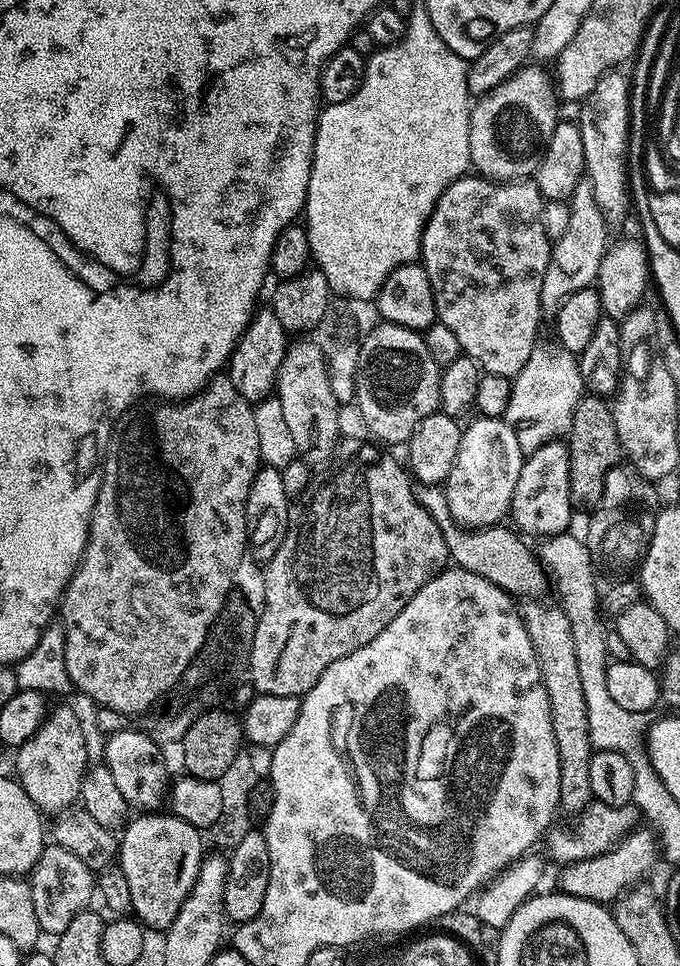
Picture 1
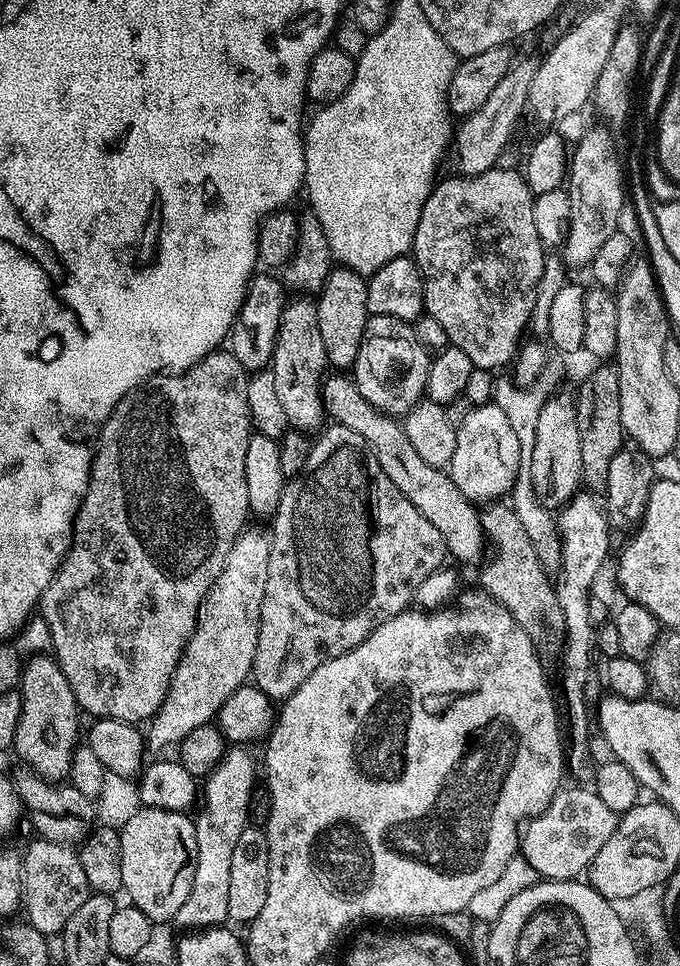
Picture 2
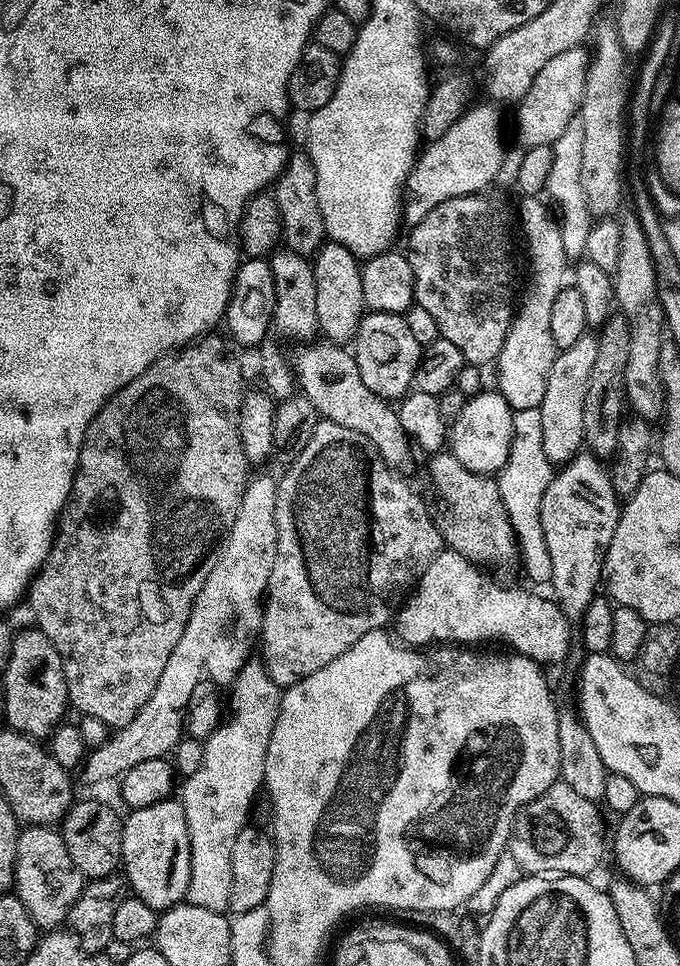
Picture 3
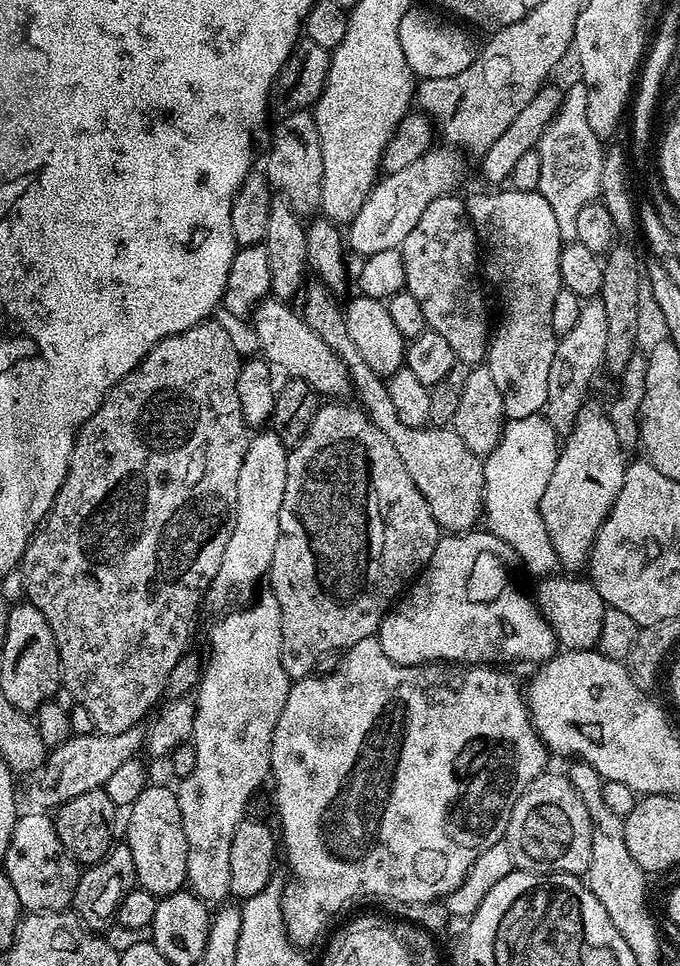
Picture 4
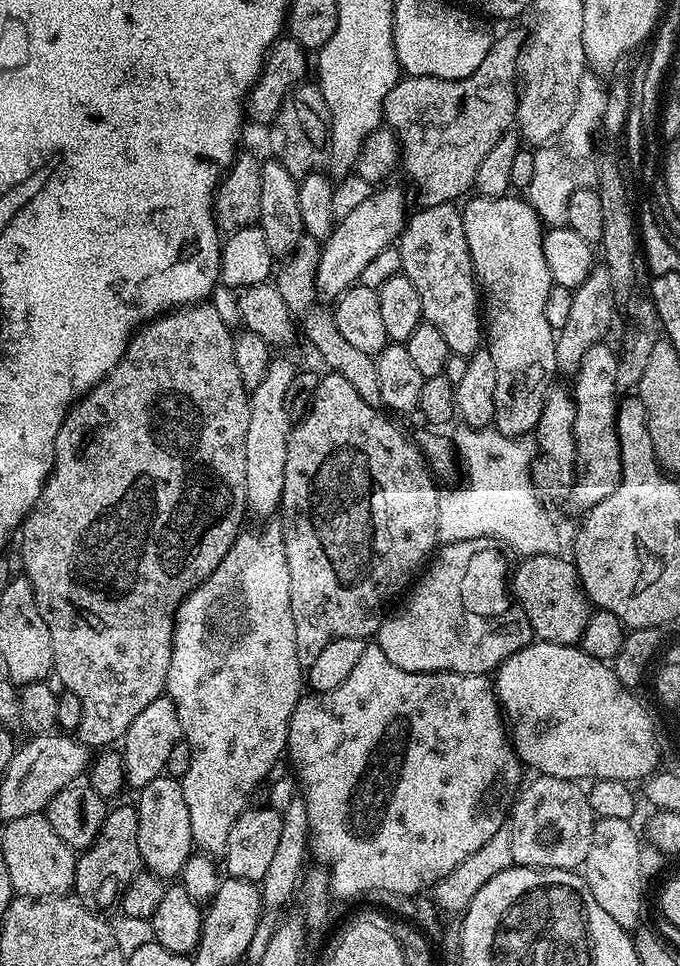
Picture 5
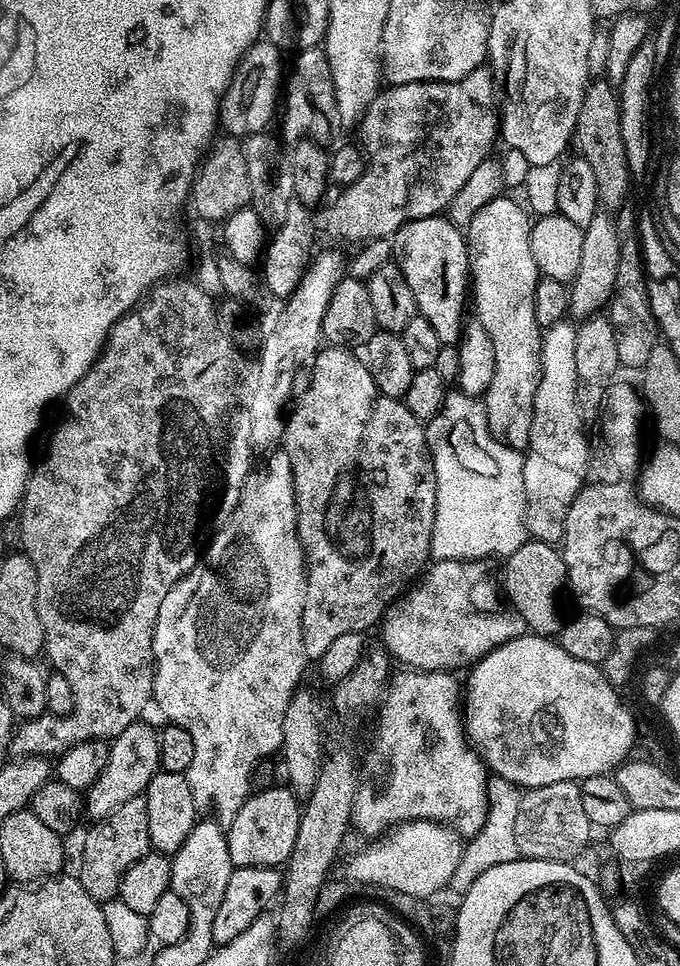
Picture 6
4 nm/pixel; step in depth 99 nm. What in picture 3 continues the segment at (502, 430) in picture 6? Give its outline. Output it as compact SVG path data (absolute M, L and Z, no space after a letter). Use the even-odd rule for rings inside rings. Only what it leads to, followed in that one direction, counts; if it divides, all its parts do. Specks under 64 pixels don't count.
M526 196L519 201L520 228L524 231L525 242L528 243L528 289L515 305L512 321L506 330L506 342L502 342L502 350L494 361L495 387L502 394L502 398L506 398L513 413L531 408L539 409L542 394L546 394L546 378L550 378L550 366L554 366L554 358L558 351L554 338L550 338L550 309L554 306L554 298L558 298L558 294L566 287L566 273L570 268L570 261L563 252L562 234L557 221L553 213L552 216L548 213L548 208L542 201L544 200L534 196Z

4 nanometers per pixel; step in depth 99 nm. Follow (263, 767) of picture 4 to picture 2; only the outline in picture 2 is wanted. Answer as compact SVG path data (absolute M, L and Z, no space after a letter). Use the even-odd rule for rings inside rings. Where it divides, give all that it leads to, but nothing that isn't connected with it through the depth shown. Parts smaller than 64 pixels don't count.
M244 746L229 747L220 764L203 781L202 799L198 804L200 813L194 816L198 842L194 886L190 886L190 894L186 902L182 902L182 910L178 910L175 918L175 923L181 924L184 930L203 930L229 923L230 861L238 837L244 828L249 827L248 803L256 784L256 768L248 750Z

